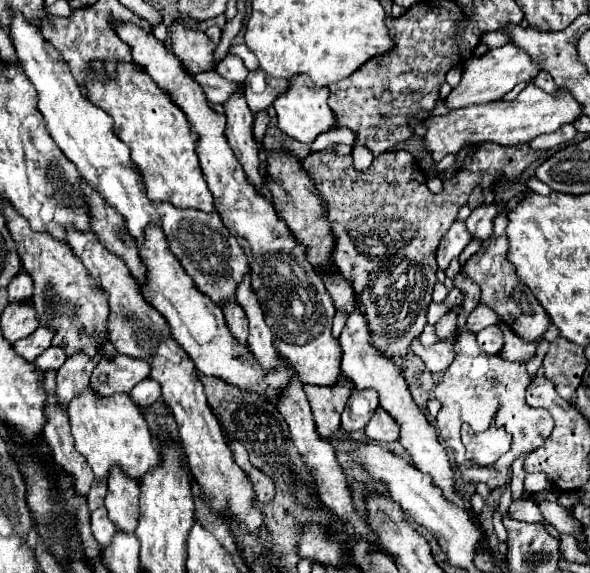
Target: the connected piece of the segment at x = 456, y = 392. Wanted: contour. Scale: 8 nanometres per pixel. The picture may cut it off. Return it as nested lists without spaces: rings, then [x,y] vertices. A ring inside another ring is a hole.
[[[460,272],[454,278],[454,286],[462,292],[464,300],[460,304],[462,310],[458,314],[458,330],[460,332],[458,332],[456,342],[454,342],[454,350],[456,350],[454,362],[450,364],[450,368],[444,372],[438,386],[434,388],[436,398],[442,402],[442,410],[436,416],[438,432],[444,438],[444,442],[452,449],[457,468],[459,472],[462,472],[462,478],[466,482],[484,482],[490,488],[498,488],[510,480],[510,464],[518,456],[530,454],[536,448],[540,448],[540,444],[544,444],[544,440],[552,434],[554,418],[548,410],[528,408],[528,404],[524,402],[524,392],[530,384],[526,364],[524,362],[508,362],[508,360],[502,360],[498,356],[488,356],[486,352],[480,350],[480,346],[476,342],[476,334],[466,328],[468,314],[480,302],[480,288],[474,284],[474,280]],[[462,424],[470,425],[475,432],[483,432],[492,424],[497,428],[504,426],[505,430],[512,436],[510,452],[501,456],[491,468],[490,466],[482,467],[467,460],[463,457],[465,447],[460,437]]]

